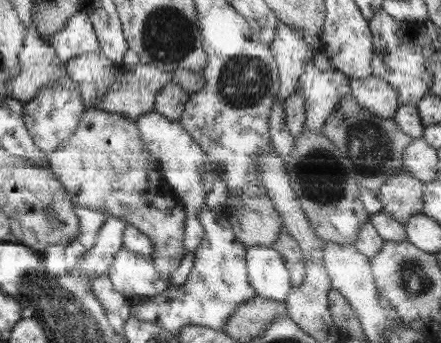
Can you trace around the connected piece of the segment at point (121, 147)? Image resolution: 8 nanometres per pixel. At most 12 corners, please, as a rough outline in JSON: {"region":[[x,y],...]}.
{"region":[[89,107],[47,168],[76,206],[125,219],[163,280],[186,218],[135,122]]}

